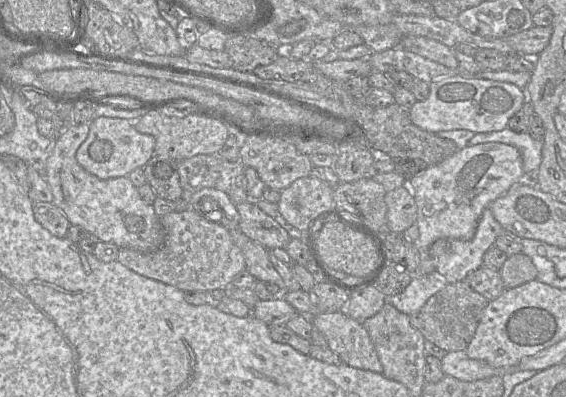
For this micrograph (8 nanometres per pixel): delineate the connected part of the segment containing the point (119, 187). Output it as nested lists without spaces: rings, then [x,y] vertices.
[[[90,123],[72,126],[55,142],[53,149],[43,162],[43,174],[53,195],[53,204],[67,217],[71,225],[78,225],[94,235],[99,241],[113,243],[119,248],[136,247],[140,252],[158,250],[165,241],[165,232],[160,217],[155,213],[152,205],[146,204],[140,197],[138,188],[128,176],[110,179],[100,179],[87,172],[76,160],[76,151],[89,134]]]

